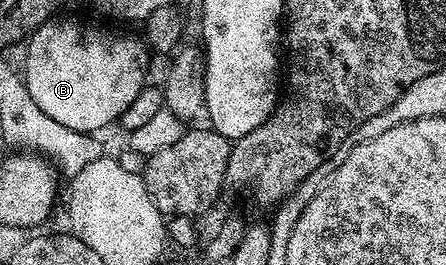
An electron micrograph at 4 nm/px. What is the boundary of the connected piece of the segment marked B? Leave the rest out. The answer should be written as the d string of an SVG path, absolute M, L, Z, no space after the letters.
M51 19L45 21L40 28L31 33L26 45L26 71L24 70L24 78L28 91L31 92L33 99L44 114L51 116L52 119L64 124L66 127L72 128L74 131L82 133L90 133L97 128L112 124L119 120L121 113L126 113L134 105L134 100L142 93L142 88L146 85L146 68L150 65L151 50L148 48L147 42L141 36L133 37L130 33L117 33L114 29L105 29L102 25L93 25L90 21L58 21L59 19Z

